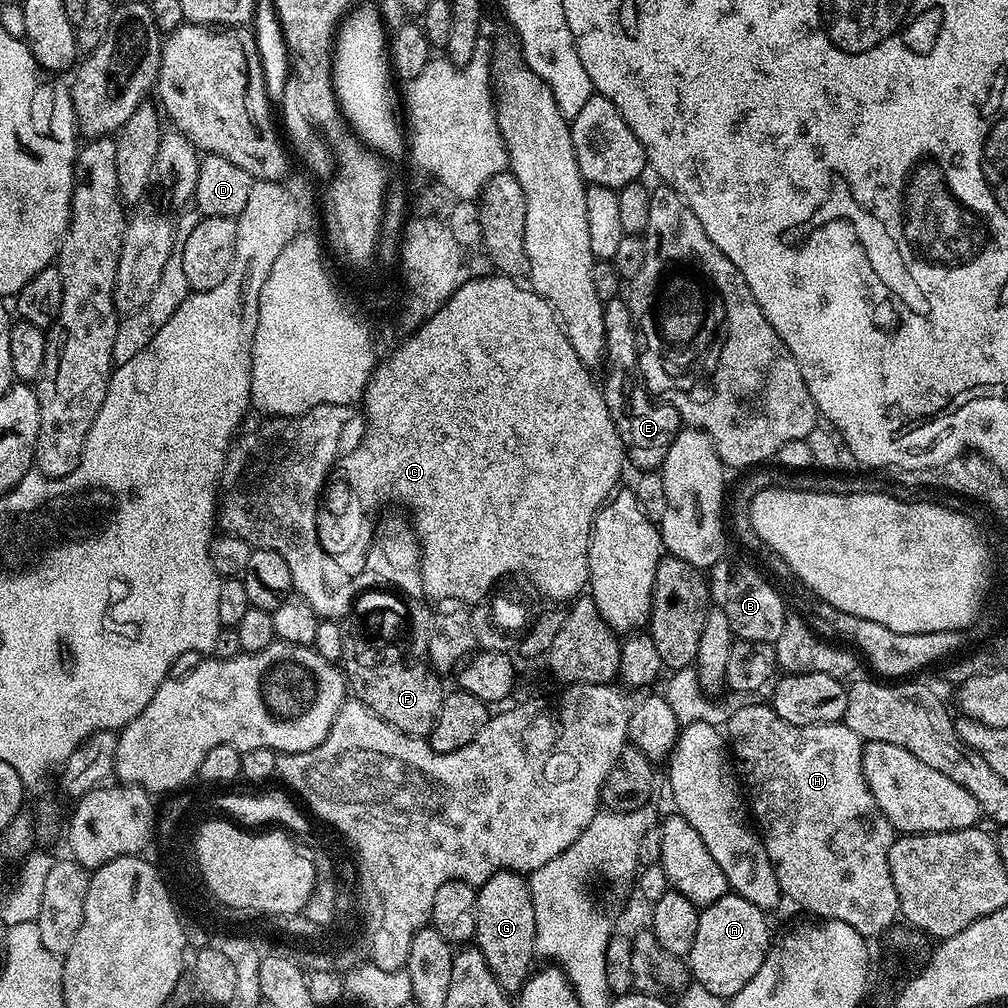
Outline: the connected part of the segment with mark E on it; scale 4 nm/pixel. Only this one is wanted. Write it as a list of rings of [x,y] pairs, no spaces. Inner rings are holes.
[[[624,298],[604,301],[604,359],[603,371],[608,371],[608,377],[602,380],[602,391],[606,406],[612,411],[612,420],[620,432],[620,441],[624,444],[627,459],[636,470],[656,470],[666,458],[666,450],[670,450],[670,442],[678,435],[682,427],[682,413],[672,404],[657,402],[647,388],[638,379],[638,329],[632,319],[632,309]]]

